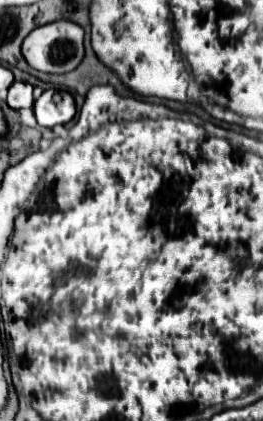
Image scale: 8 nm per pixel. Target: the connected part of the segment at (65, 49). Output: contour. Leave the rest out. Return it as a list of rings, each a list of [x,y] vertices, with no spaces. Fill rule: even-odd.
[[[61,19],[61,21],[53,21],[53,23],[47,23],[47,25],[41,25],[41,27],[33,29],[25,37],[21,51],[23,51],[25,61],[37,71],[43,71],[43,73],[69,73],[83,59],[83,37],[85,37],[83,27],[79,27],[73,21]]]

